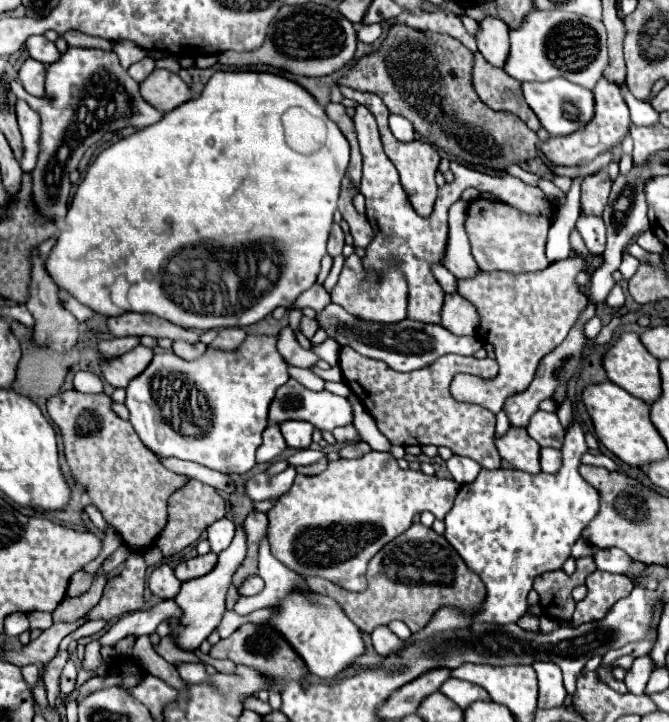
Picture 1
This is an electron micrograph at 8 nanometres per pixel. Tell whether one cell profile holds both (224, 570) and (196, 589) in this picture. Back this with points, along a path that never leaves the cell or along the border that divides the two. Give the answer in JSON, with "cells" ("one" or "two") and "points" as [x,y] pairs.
{"cells":"one","points":[[210,583]]}

